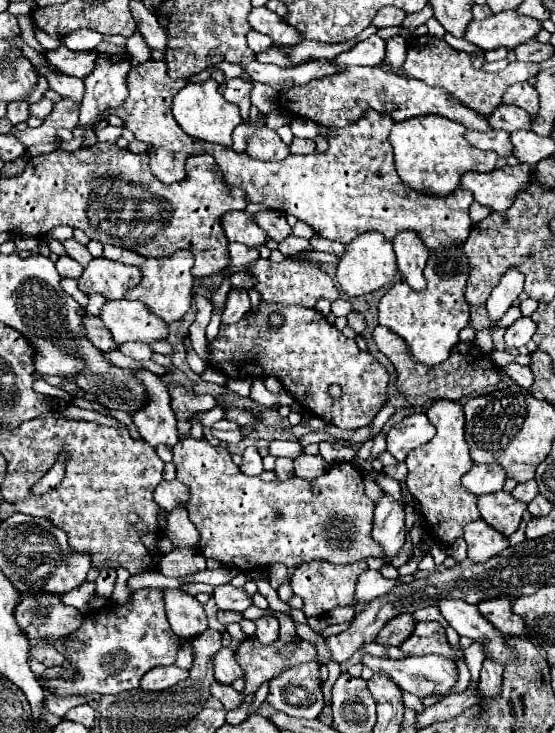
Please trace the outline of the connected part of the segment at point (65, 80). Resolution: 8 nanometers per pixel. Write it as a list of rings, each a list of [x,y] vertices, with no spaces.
[[[36,67],[36,73],[40,77],[44,77],[48,81],[50,89],[56,91],[60,97],[70,97],[70,99],[74,99],[78,103],[84,97],[84,83],[80,79],[72,79],[72,77],[54,73],[50,67]]]

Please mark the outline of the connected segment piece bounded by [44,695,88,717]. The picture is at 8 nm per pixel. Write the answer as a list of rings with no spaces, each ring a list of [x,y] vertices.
[[[46,695],[46,701],[44,701],[46,709],[48,709],[50,713],[58,715],[58,717],[64,717],[72,707],[82,705],[82,703],[88,703],[88,699],[86,699],[86,697],[68,697],[68,699],[64,699],[64,697]]]

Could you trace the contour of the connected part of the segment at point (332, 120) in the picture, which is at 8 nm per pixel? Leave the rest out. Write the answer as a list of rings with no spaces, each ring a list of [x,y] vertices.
[[[344,67],[336,75],[314,79],[308,85],[292,87],[288,93],[282,95],[282,103],[286,111],[292,111],[294,115],[312,119],[324,127],[346,127],[356,123],[368,109],[374,109],[378,113],[392,115],[394,121],[404,121],[418,115],[442,115],[452,121],[460,121],[464,127],[472,131],[492,131],[488,119],[484,115],[478,115],[476,111],[464,107],[456,97],[452,97],[448,91],[440,87],[430,87],[426,83],[420,83],[420,79],[406,79],[398,77],[394,73],[388,73],[380,67]]]

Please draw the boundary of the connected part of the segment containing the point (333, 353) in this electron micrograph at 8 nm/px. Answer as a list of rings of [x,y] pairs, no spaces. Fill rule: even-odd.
[[[260,301],[258,313],[250,309],[238,323],[220,325],[220,333],[208,345],[208,363],[230,379],[276,377],[308,413],[328,425],[354,431],[368,427],[382,409],[390,379],[386,367],[374,355],[360,351],[356,341],[344,337],[320,311],[266,301]],[[274,311],[284,317],[282,329],[268,327],[268,315]],[[330,385],[340,385],[340,399],[330,395]]]

